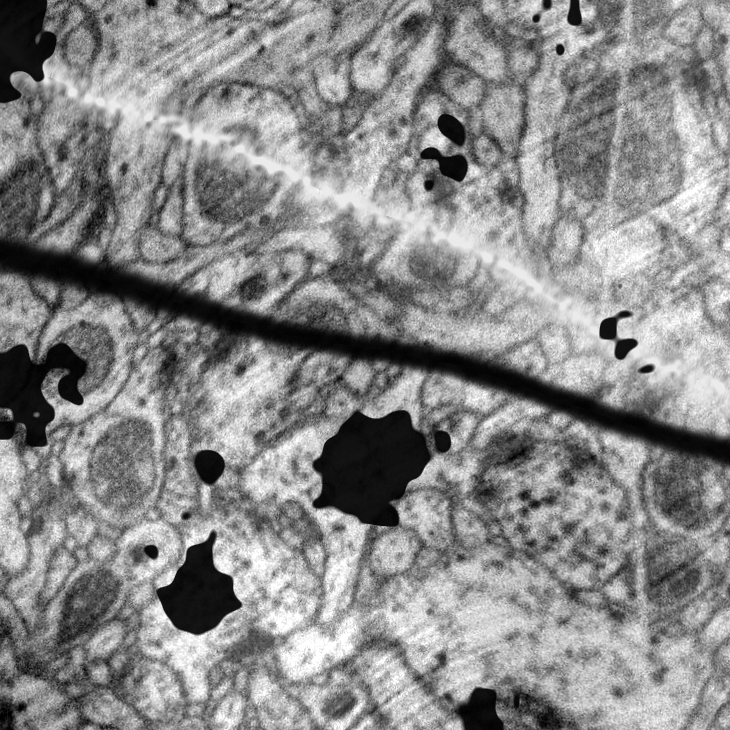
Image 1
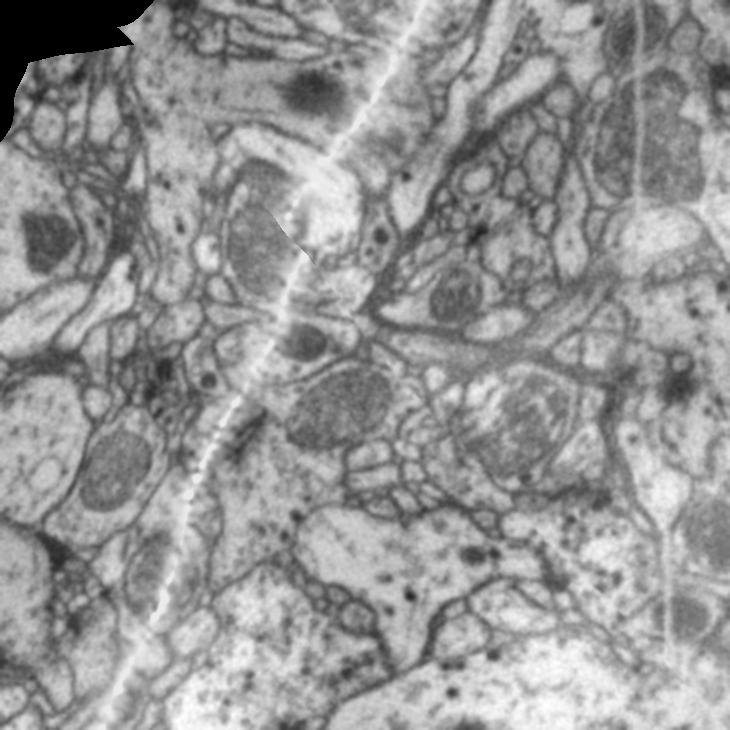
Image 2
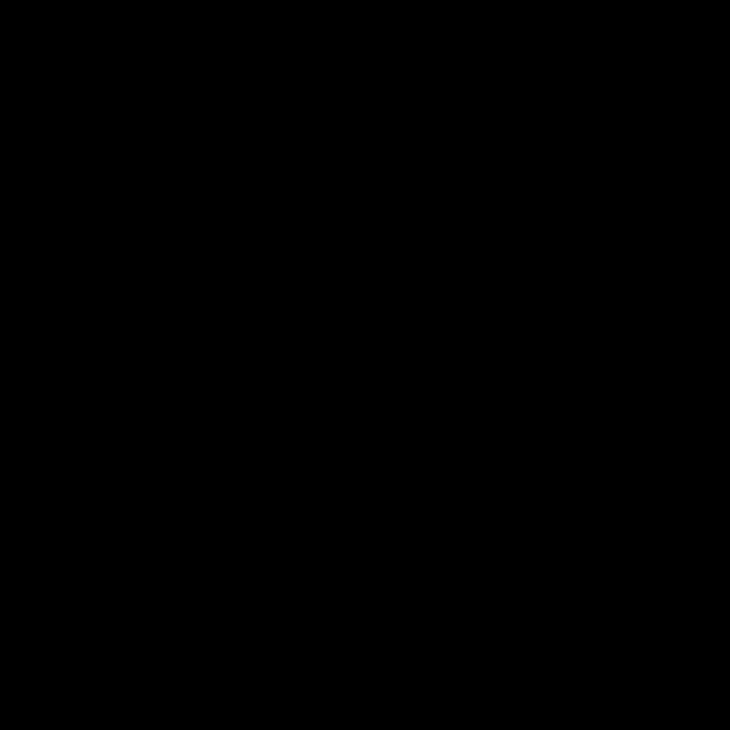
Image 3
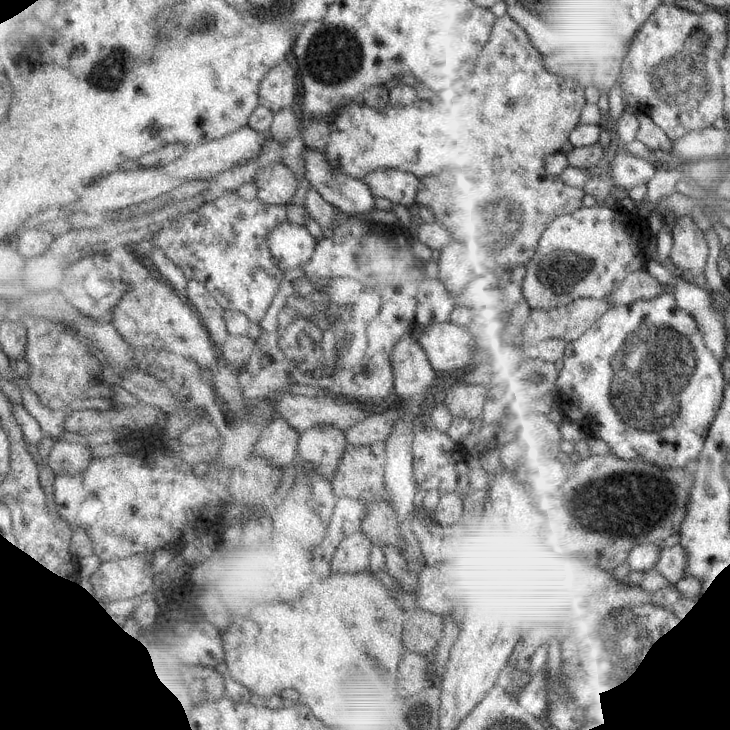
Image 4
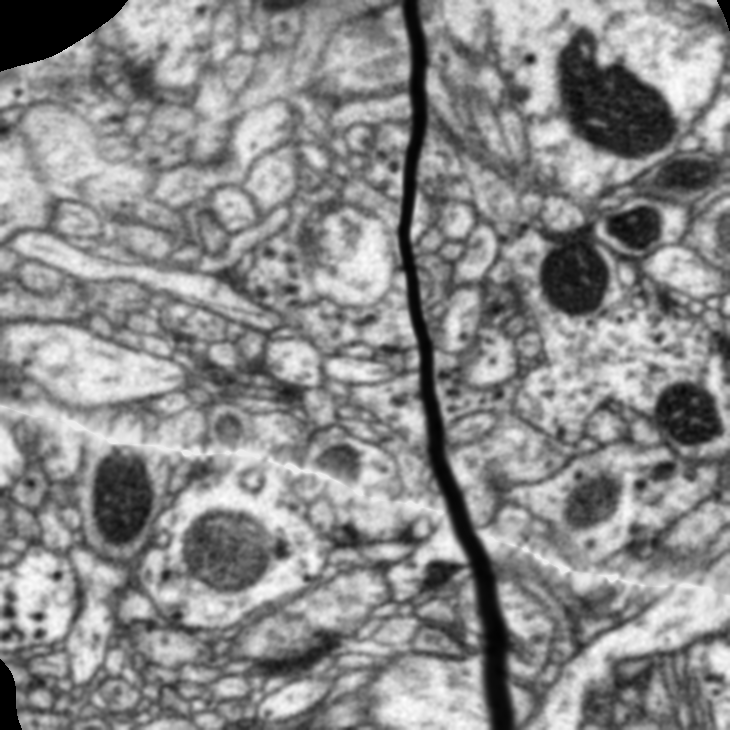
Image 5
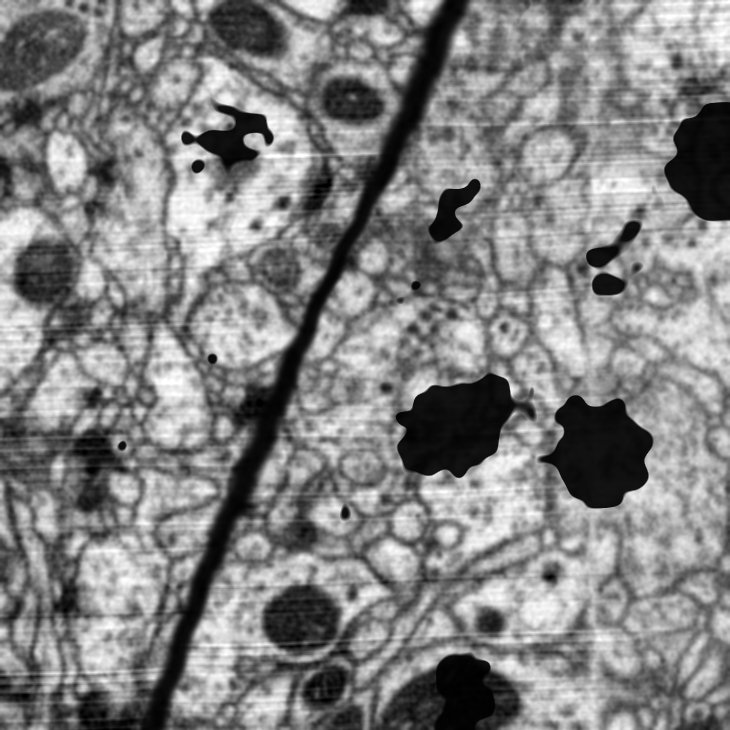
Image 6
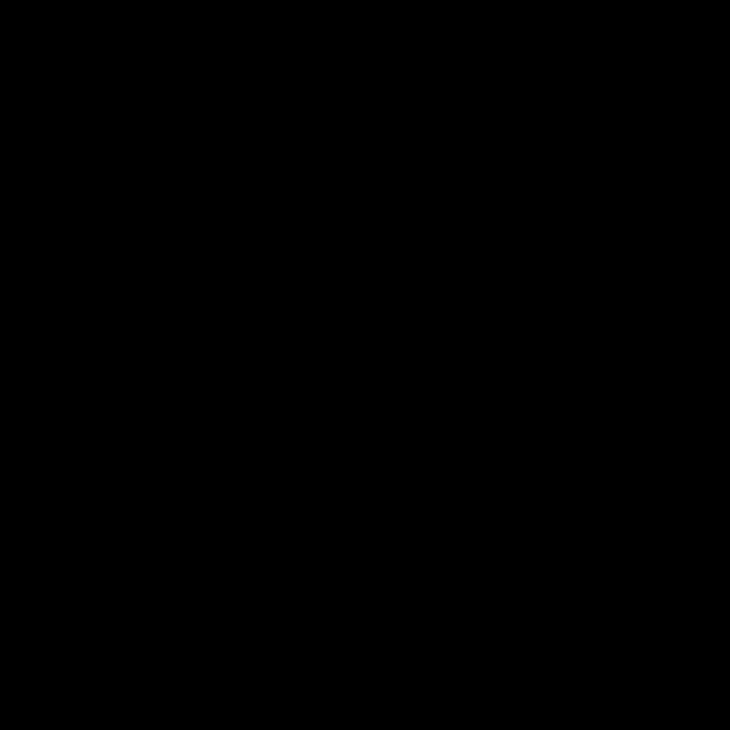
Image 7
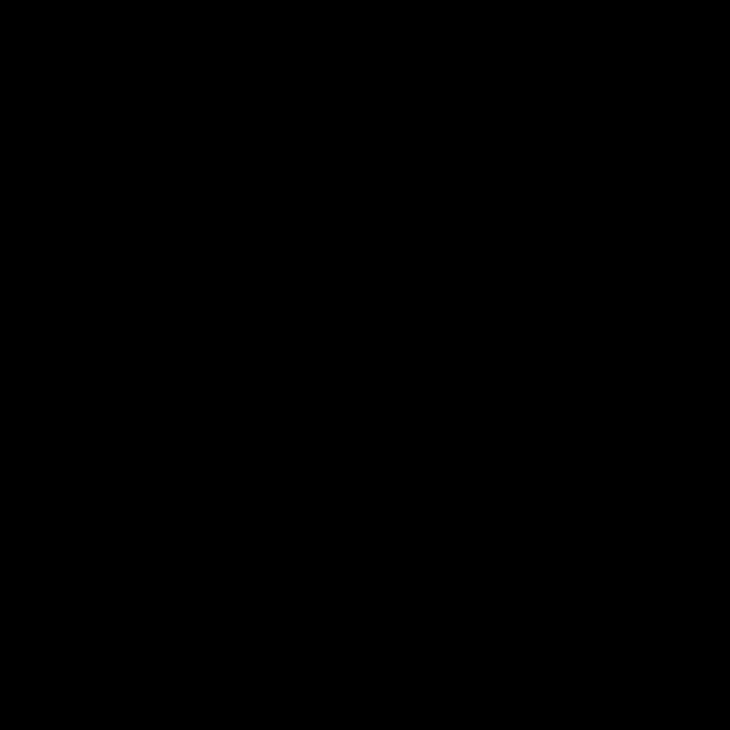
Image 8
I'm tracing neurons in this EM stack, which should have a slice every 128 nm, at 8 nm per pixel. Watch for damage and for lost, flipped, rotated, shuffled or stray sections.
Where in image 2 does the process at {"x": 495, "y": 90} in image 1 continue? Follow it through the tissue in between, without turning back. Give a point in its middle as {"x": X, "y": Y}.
{"x": 544, "y": 162}

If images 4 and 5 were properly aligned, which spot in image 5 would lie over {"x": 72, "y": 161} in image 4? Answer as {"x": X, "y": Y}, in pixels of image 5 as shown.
{"x": 502, "y": 6}

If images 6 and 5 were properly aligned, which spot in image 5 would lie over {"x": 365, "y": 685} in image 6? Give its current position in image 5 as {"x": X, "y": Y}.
{"x": 608, "y": 192}

